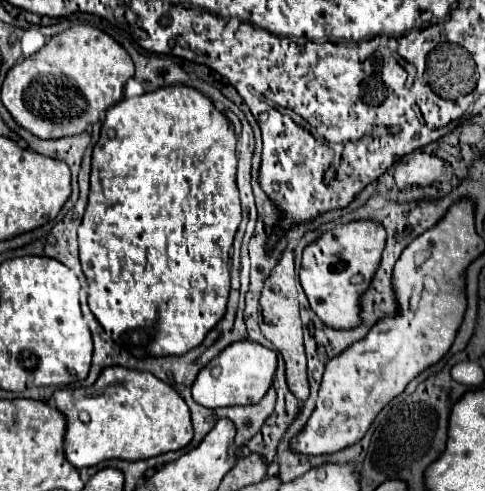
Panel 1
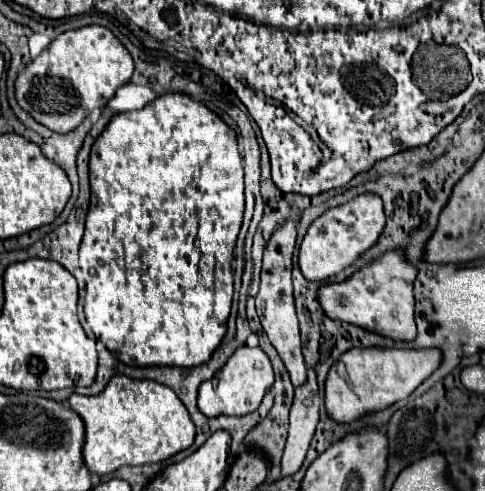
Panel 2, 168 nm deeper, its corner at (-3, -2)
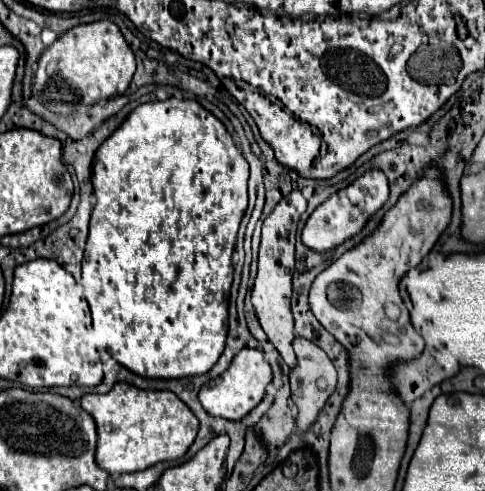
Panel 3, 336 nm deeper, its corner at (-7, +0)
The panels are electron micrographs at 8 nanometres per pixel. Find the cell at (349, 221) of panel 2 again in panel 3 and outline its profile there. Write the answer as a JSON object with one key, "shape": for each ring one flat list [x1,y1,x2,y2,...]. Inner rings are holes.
{"shape":[[370,169,362,173,348,187,332,193,322,205,314,209,314,213,308,217,302,229,304,245,314,251,330,251,332,247,338,247,340,243,356,235,364,227,368,217,374,215,386,201,388,201,388,179,384,177,382,169]]}

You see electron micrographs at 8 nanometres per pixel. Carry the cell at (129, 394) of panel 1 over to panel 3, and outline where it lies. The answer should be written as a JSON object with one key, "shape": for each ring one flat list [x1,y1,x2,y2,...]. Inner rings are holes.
{"shape":[[116,383,112,391,104,395,88,393,80,399,82,407,94,417,98,427,98,447,96,447,96,463,108,471,110,475,120,473,136,473,152,467,158,461,172,461,186,455,188,447,194,443,198,433,196,415,184,405,172,391,142,391,128,383]]}

